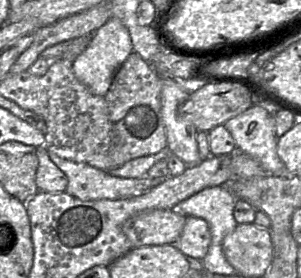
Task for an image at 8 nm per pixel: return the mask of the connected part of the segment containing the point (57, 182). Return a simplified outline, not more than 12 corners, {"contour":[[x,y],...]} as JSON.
{"contour":[[36,147],[38,191],[66,191],[66,175],[47,148]]}

